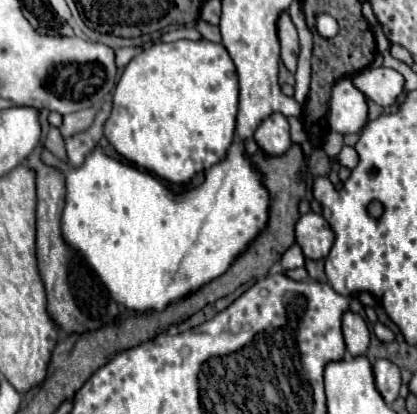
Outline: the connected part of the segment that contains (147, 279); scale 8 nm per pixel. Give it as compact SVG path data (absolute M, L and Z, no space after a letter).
M235 141L225 159L205 171L203 183L187 187L183 193L177 193L145 169L105 155L99 145L85 157L81 167L69 169L65 177L67 193L61 235L69 247L83 255L111 297L131 311L163 311L169 303L221 277L265 229L269 219L269 191L261 183L261 171L253 167L253 161L245 153L245 141Z

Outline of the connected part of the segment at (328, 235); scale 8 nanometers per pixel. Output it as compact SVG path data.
M307 213L297 221L295 227L297 245L303 249L307 259L323 259L329 255L335 241L335 233L323 215Z

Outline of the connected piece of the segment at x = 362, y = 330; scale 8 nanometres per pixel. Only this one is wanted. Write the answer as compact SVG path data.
M347 309L341 319L341 329L343 329L343 337L345 337L349 355L353 355L353 357L365 355L367 347L369 347L369 329L367 329L363 317L359 313L353 313Z

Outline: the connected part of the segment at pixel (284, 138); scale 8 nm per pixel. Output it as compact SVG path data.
M273 113L263 119L255 131L255 141L269 155L283 155L291 147L287 117L281 113Z

